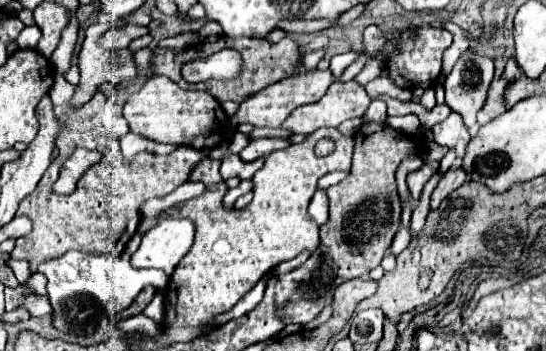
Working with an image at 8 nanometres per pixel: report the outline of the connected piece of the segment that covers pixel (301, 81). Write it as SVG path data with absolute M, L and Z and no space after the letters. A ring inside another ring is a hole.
M361 52L358 60L348 66L342 76L338 76L338 78L334 78L332 70L312 70L312 72L300 72L296 76L284 78L282 82L276 82L274 86L266 86L266 90L260 90L256 96L250 96L248 102L244 102L244 104L238 106L238 112L236 112L236 116L240 118L238 124L248 122L252 126L274 126L274 128L280 126L294 108L298 108L302 104L318 102L324 96L324 92L328 90L328 86L332 82L336 80L342 82L353 80L369 58L368 54Z

